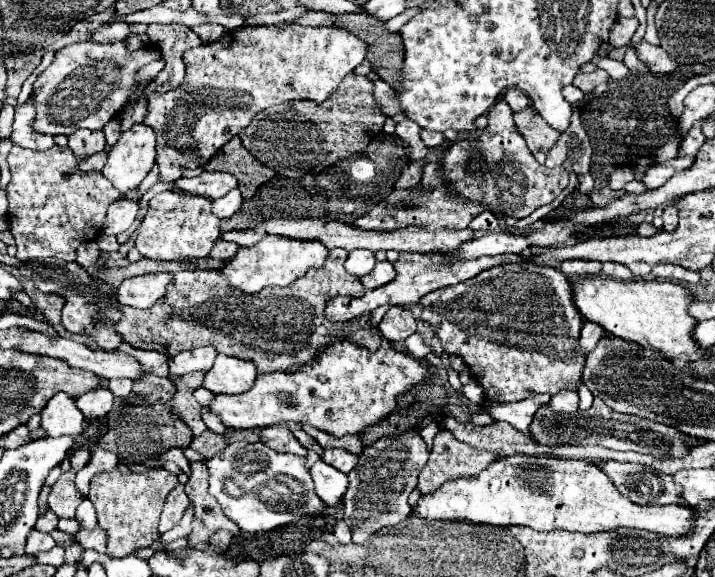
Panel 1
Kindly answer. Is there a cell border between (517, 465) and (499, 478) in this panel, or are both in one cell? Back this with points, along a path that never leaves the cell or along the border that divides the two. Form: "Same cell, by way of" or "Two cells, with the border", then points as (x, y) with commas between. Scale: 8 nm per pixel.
Same cell, by way of (508, 472)

